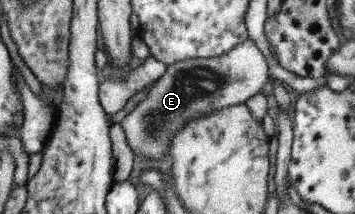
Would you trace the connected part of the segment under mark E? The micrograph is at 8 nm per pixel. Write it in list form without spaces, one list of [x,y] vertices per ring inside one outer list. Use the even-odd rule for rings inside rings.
[[[247,40],[211,58],[185,59],[169,64],[165,73],[152,86],[145,98],[140,100],[119,122],[127,147],[151,160],[167,156],[167,147],[175,131],[197,115],[211,113],[215,109],[244,103],[247,98],[260,92],[268,80],[267,62],[257,45]]]

